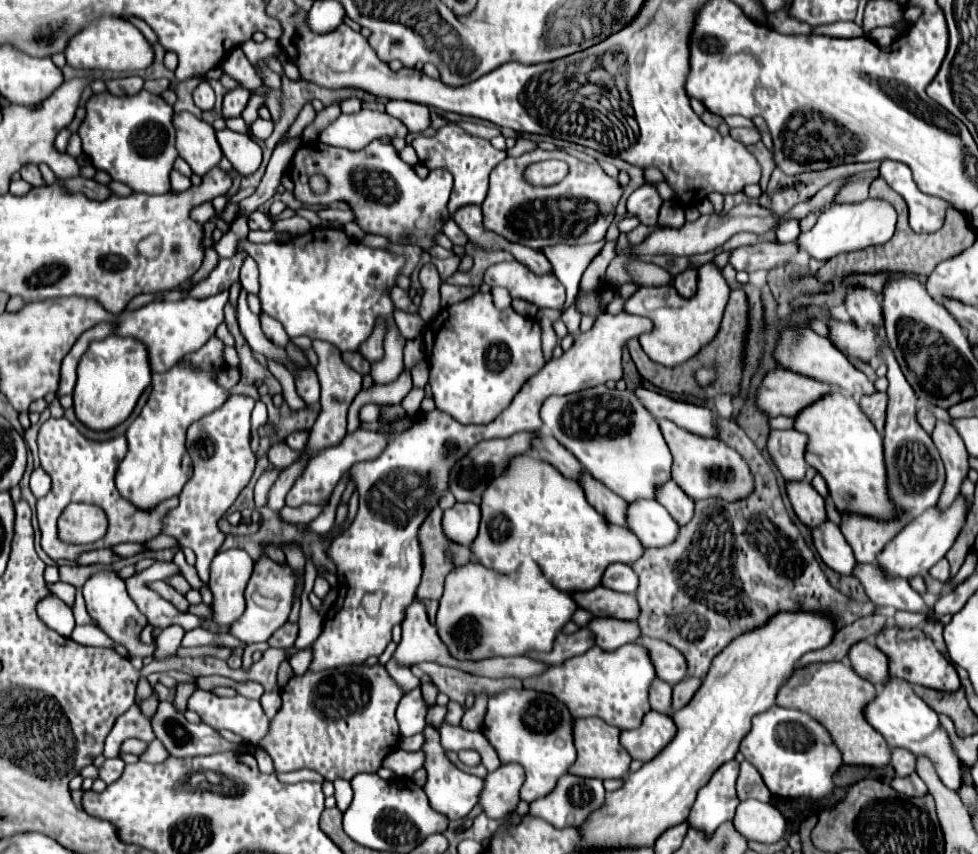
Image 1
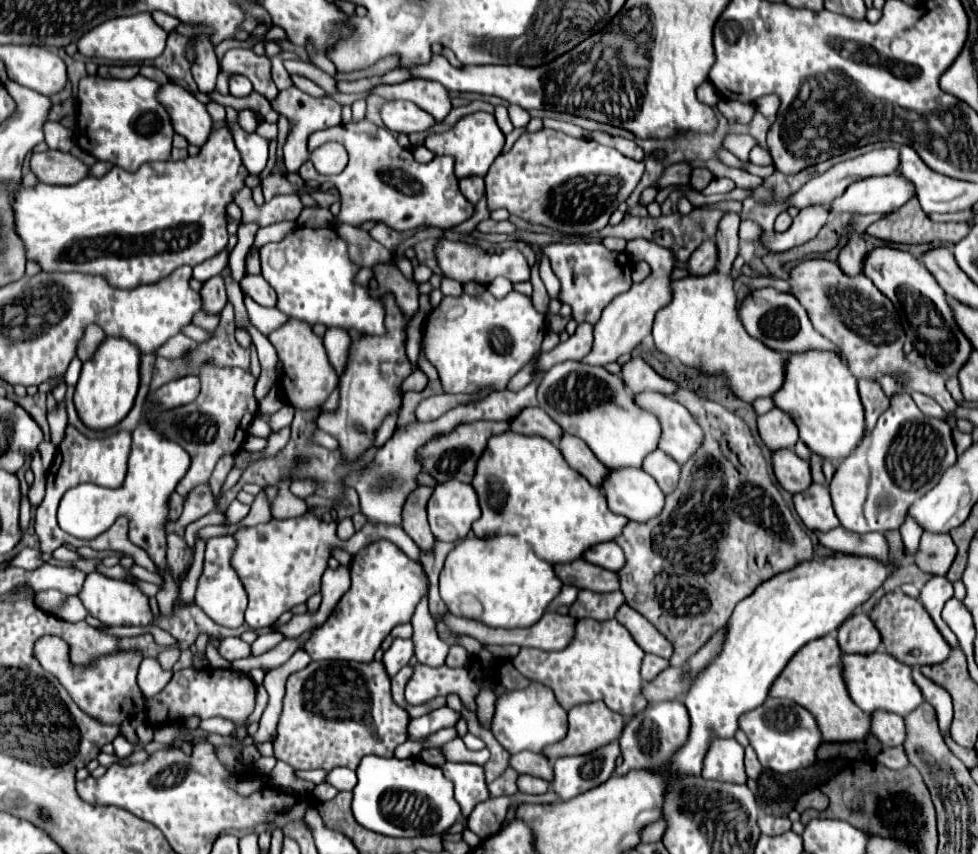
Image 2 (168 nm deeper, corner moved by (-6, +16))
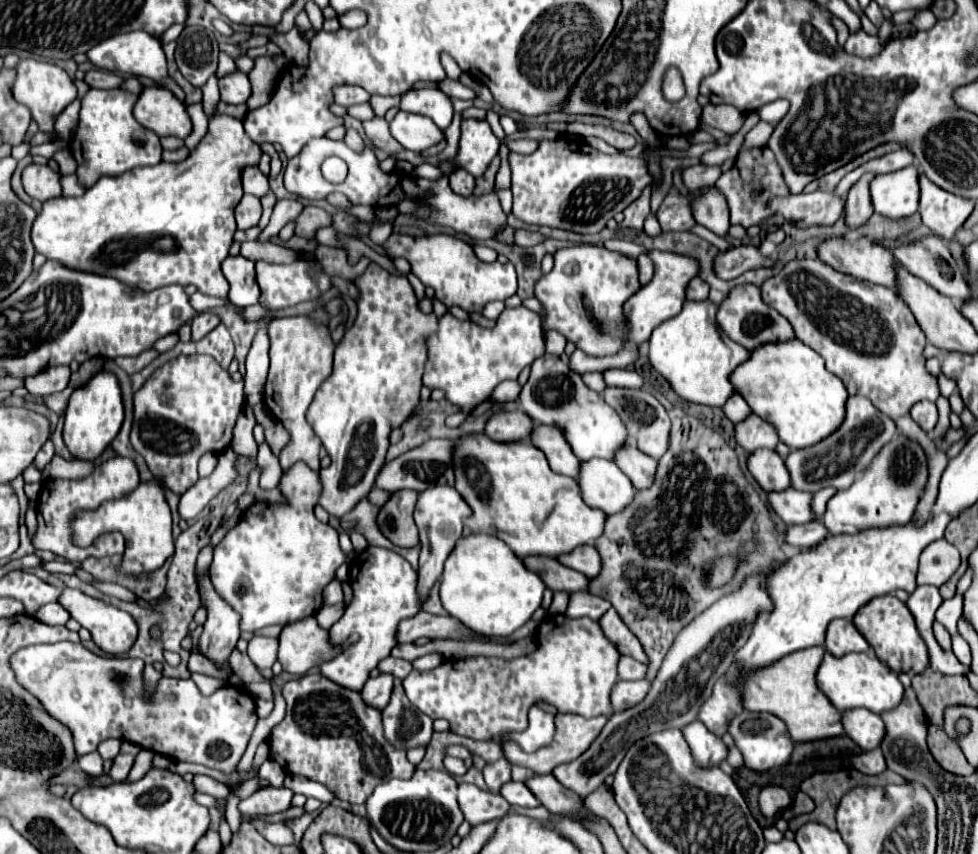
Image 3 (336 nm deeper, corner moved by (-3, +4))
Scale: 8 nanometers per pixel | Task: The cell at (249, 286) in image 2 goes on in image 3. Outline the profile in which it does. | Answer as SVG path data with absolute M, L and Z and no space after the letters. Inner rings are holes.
M228 256L222 262L222 274L226 276L230 284L228 300L234 306L246 308L252 304L258 304L260 288L256 284L256 274L254 274L254 262L246 260L244 256Z

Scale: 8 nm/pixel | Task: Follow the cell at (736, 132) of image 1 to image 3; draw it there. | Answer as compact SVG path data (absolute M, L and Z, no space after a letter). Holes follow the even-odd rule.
M706 104L706 106L702 106L700 120L712 128L726 132L726 134L734 134L742 128L744 114L738 112L730 104Z

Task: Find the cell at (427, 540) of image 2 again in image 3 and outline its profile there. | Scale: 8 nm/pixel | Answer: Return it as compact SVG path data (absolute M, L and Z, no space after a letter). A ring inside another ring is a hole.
M402 490L394 492L386 504L380 506L380 512L376 516L380 532L396 546L412 548L418 546L418 530L412 518L414 504L416 504L418 492Z

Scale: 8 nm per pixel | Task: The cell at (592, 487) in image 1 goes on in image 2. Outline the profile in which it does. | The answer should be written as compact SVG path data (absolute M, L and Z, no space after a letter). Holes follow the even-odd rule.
M563 434L561 442L559 442L559 450L565 456L565 460L569 462L571 468L575 468L581 476L585 476L593 486L601 488L609 476L609 468L605 468L605 464L601 464L593 452L589 452L589 448L585 448L585 442L575 438L575 436L567 436Z

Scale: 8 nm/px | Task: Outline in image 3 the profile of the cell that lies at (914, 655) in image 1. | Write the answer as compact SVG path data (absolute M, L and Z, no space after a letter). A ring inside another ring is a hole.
M886 594L880 598L870 600L870 604L864 604L852 618L858 632L868 640L868 644L874 648L876 656L892 668L896 674L908 672L908 674L920 674L928 668L928 654L926 644L918 636L914 618L904 602L900 602L896 596Z

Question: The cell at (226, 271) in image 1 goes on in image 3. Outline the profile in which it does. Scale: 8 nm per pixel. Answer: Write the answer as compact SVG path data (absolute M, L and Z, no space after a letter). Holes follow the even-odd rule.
M204 312L204 314L196 314L196 318L192 320L192 324L190 324L190 328L192 328L192 340L194 342L198 342L198 340L202 340L208 332L212 332L216 326L218 326L218 316L214 316L214 314L208 314L208 312Z

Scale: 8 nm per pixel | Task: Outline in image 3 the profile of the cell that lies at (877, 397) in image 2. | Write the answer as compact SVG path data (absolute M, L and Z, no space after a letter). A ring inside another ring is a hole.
M850 396L846 400L846 420L842 420L842 428L822 440L822 444L814 444L814 448L790 450L786 462L786 470L790 472L790 488L804 492L818 492L820 488L834 486L836 490L846 490L850 484L866 472L866 464L874 458L874 452L886 444L896 434L896 424L886 414L878 412L878 408L864 396Z

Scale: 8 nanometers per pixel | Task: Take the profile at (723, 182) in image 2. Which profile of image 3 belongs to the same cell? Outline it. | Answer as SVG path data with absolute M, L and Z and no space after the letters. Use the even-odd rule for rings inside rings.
M756 146L756 148L742 150L736 156L734 164L730 166L730 170L726 170L716 184L718 184L718 190L728 200L730 224L740 224L744 228L756 226L756 224L760 224L766 218L776 214L768 206L768 202L774 196L790 196L790 190L786 188L786 182L782 180L782 170L778 168L778 162L774 160L774 154L770 152L768 146ZM748 164L756 164L756 172L754 172L754 168L748 168Z

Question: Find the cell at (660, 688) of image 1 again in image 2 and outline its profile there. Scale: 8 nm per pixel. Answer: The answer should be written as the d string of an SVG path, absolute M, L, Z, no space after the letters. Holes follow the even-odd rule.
M647 654L645 660L643 660L643 666L641 666L641 676L643 676L645 682L647 682L647 680L653 680L653 676L657 676L659 672L663 672L667 666L669 666L669 662L667 662L665 658Z

